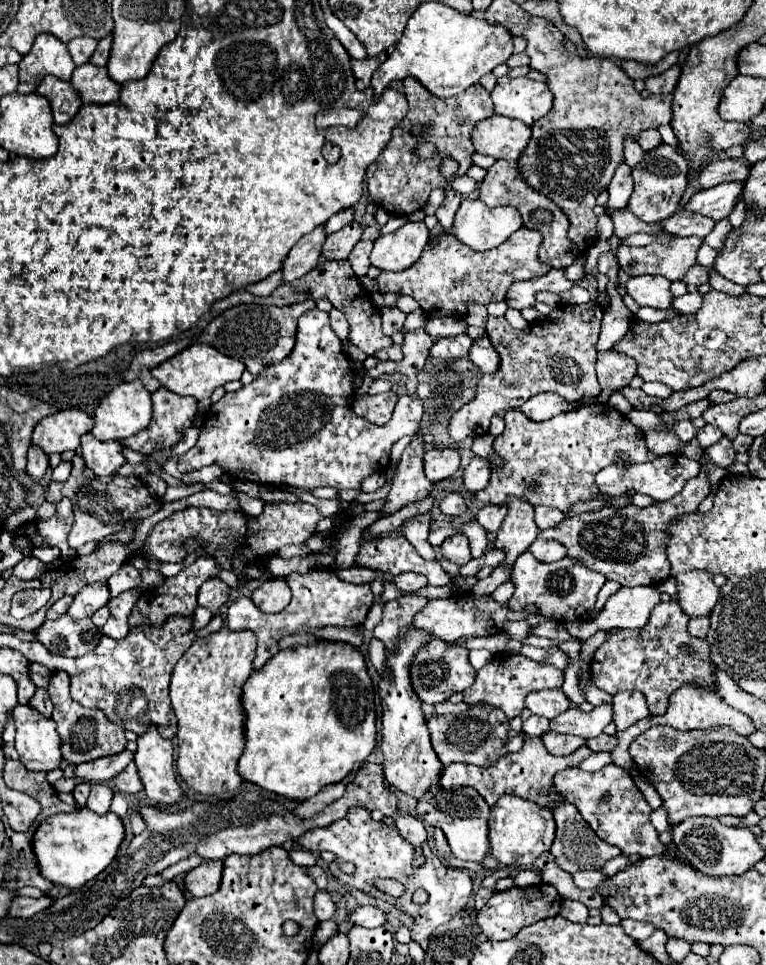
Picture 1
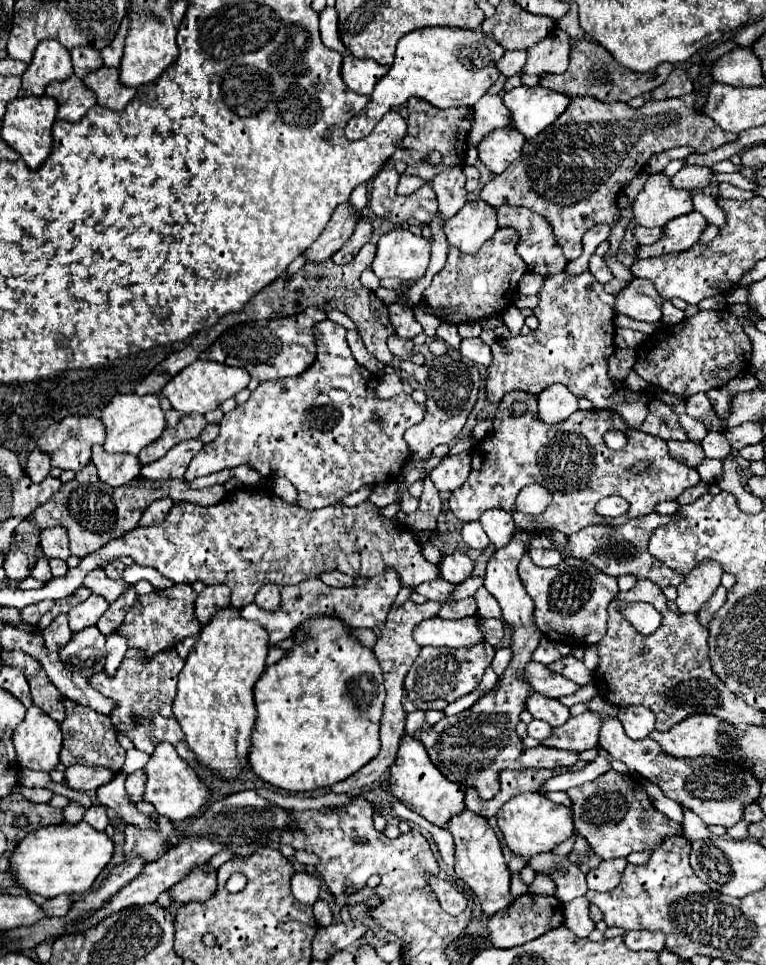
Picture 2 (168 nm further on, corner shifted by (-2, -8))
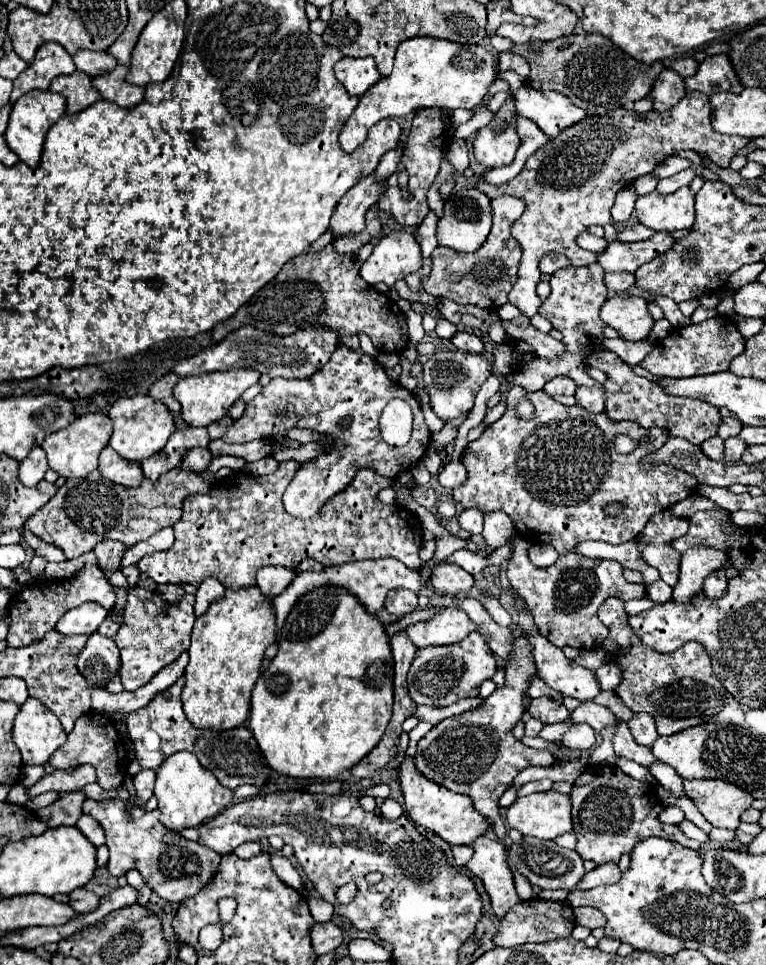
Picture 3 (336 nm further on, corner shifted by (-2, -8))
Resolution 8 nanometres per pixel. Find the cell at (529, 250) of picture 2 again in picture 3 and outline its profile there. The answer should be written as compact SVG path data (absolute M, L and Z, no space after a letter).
M546 253L544 257L540 257L540 271L542 273L554 273L558 269L564 269L570 265L570 261L564 257L564 255L556 255L556 253Z

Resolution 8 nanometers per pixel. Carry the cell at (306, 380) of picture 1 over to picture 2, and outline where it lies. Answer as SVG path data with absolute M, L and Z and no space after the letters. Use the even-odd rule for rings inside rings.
M326 319L316 325L316 337L318 353L314 365L298 377L262 381L244 405L238 405L234 411L226 413L220 423L218 439L204 445L204 449L192 459L184 475L186 481L222 471L226 467L250 463L264 477L290 479L298 491L296 505L306 511L314 511L338 503L364 485L382 485L390 477L398 475L398 471L408 461L404 431L424 419L424 405L414 403L414 399L406 393L400 393L392 399L380 399L376 395L378 377L356 363L346 343L344 327ZM368 411L376 411L380 421L368 419Z

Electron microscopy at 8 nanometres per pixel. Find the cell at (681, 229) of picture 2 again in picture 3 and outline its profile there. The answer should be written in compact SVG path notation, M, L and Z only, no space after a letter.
M668 231L654 233L650 239L638 241L638 243L616 241L616 243L610 243L602 255L598 255L598 263L602 265L604 271L634 273L640 265L650 263L658 255L672 249L674 243L676 239Z

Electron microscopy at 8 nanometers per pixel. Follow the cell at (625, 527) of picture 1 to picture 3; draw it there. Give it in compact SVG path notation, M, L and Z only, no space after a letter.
M668 509L656 513L646 527L636 535L636 545L640 549L642 559L660 571L660 577L664 583L674 587L678 583L678 567L680 567L680 555L668 547L672 539L678 539L686 535L688 531L688 519L672 515Z

